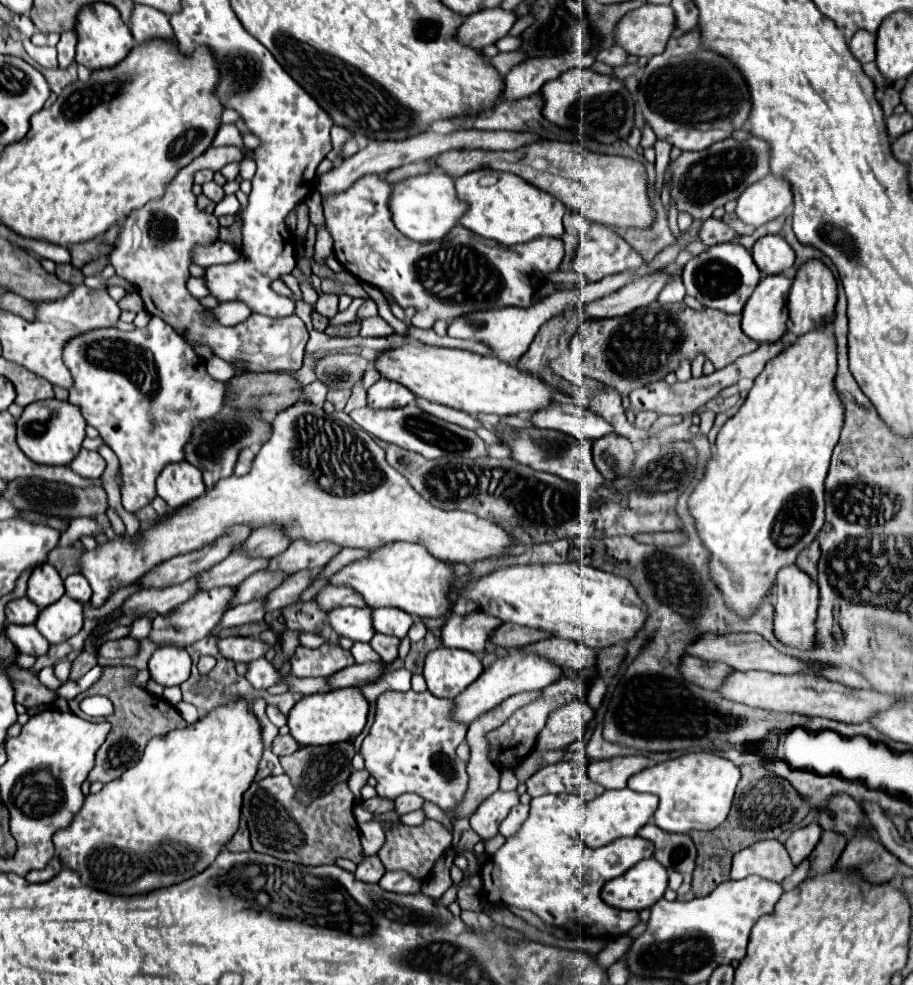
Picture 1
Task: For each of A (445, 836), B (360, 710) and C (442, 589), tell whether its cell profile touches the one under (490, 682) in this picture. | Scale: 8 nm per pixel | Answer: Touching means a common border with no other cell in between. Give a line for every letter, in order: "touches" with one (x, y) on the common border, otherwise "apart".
A: apart
B: apart
C: apart

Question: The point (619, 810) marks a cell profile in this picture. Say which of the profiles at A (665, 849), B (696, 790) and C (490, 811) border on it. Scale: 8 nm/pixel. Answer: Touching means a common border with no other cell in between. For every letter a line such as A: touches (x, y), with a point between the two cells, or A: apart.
A: touches (642, 826)
B: touches (648, 793)
C: apart

